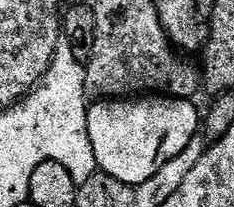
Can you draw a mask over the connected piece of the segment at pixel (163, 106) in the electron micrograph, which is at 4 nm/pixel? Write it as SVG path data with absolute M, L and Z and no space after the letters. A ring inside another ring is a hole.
M135 97L130 101L95 101L87 108L89 141L93 145L95 166L100 172L124 185L138 185L149 181L169 161L180 158L183 151L201 131L201 111L189 99L170 97Z

